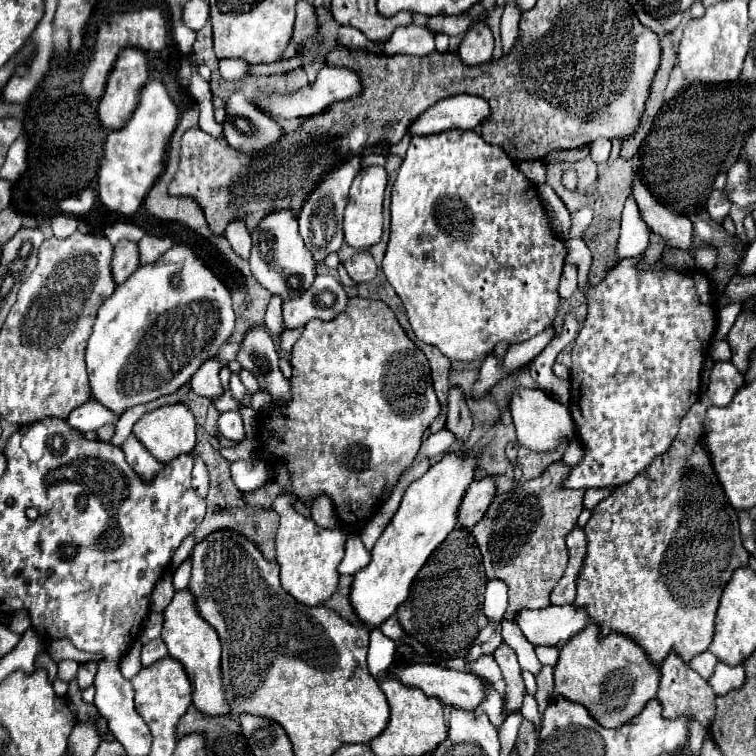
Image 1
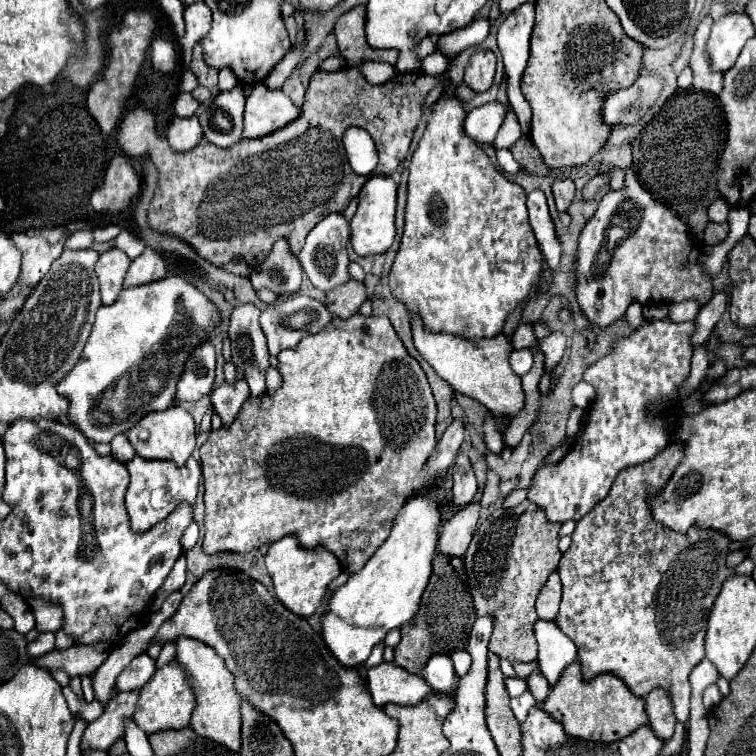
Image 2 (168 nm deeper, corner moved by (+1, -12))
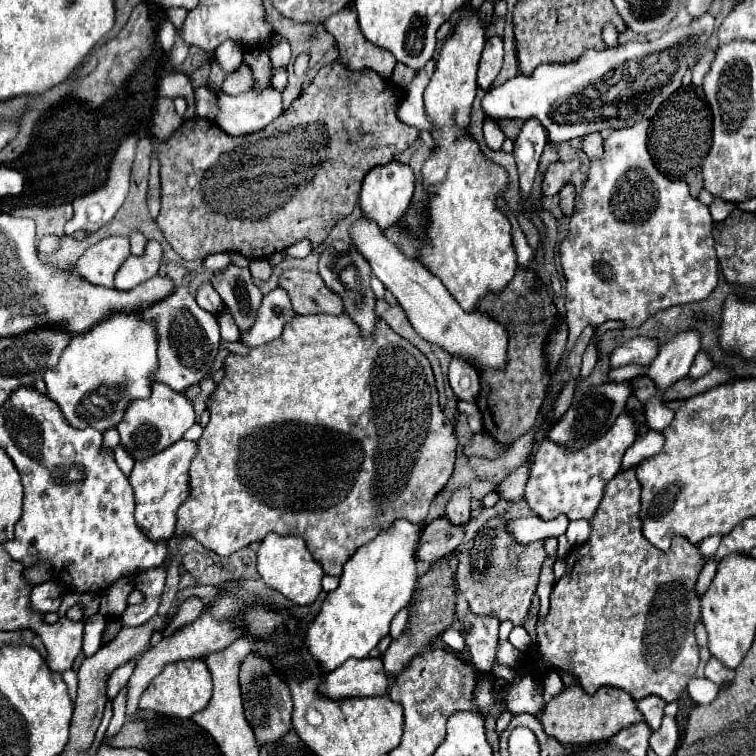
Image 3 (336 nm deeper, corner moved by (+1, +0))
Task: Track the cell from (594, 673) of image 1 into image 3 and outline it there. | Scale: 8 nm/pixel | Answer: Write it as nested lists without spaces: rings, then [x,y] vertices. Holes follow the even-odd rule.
[[[570,684],[560,692],[560,696],[554,696],[546,702],[540,720],[544,724],[544,730],[554,736],[562,744],[588,744],[606,740],[608,736],[614,736],[622,728],[636,724],[642,720],[640,712],[636,712],[636,702],[632,702],[632,696],[620,688],[598,688],[594,696],[588,696],[582,692],[580,684]]]

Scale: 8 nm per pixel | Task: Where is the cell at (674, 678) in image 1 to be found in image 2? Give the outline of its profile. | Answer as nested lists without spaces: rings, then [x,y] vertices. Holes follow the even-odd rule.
[[[654,688],[644,700],[648,724],[660,740],[668,740],[674,734],[676,718],[672,716],[672,702],[662,688]]]

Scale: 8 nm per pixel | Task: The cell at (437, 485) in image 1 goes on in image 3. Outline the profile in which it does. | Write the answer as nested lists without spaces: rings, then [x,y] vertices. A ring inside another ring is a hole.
[[[396,520],[392,528],[366,542],[346,564],[336,590],[328,592],[318,616],[306,630],[312,656],[328,670],[342,666],[350,658],[366,658],[370,650],[388,634],[392,618],[408,606],[418,582],[416,548],[422,534],[420,524]]]

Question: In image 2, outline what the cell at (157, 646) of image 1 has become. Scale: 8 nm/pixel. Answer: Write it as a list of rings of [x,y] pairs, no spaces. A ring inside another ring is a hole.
[[[144,652],[136,656],[136,660],[132,660],[132,664],[124,668],[124,672],[120,672],[120,676],[116,678],[116,690],[124,692],[124,690],[142,688],[154,676],[154,672],[156,672],[154,660]]]

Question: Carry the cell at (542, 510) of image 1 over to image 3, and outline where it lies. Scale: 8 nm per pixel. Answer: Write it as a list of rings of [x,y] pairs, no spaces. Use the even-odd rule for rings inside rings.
[[[498,514],[490,518],[484,524],[484,528],[476,532],[472,540],[462,544],[458,552],[456,584],[458,590],[466,596],[474,614],[478,616],[496,614],[500,622],[510,620],[514,626],[520,626],[528,616],[530,600],[536,592],[540,570],[546,560],[546,550],[544,550],[546,540],[518,544],[508,532],[506,524],[508,518],[504,514]]]

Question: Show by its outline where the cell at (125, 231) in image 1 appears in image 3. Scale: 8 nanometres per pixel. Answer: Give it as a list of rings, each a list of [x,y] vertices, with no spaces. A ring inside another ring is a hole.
[[[134,230],[134,232],[130,232],[130,234],[128,234],[128,238],[130,238],[132,254],[142,254],[142,252],[144,252],[144,244],[146,244],[144,234],[142,234],[142,232],[138,232],[138,230]]]

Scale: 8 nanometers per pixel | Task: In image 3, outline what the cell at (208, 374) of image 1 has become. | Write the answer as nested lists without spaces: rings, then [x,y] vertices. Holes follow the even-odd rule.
[[[186,274],[184,286],[180,286],[176,292],[166,296],[164,300],[152,304],[144,316],[156,320],[158,336],[160,336],[160,350],[158,350],[158,370],[154,374],[154,380],[170,386],[176,392],[184,392],[186,388],[198,384],[212,368],[212,362],[218,352],[220,344],[220,330],[218,320],[214,314],[202,310],[194,296],[188,292],[188,282],[194,278],[194,274]]]

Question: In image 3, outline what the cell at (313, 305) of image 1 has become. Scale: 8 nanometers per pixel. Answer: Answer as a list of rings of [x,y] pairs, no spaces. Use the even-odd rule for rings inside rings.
[[[276,288],[262,298],[262,306],[258,310],[254,326],[246,334],[242,334],[240,340],[248,346],[268,344],[280,338],[284,324],[288,324],[288,320],[294,320],[294,318],[296,318],[296,312],[292,308],[290,296],[282,288]]]

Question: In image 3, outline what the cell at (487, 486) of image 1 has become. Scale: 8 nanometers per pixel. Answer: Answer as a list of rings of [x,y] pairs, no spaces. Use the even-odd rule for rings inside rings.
[[[446,516],[436,518],[422,532],[422,538],[418,544],[418,560],[432,564],[438,558],[450,556],[456,552],[462,538],[464,538],[462,524],[460,526],[452,524],[446,520]]]

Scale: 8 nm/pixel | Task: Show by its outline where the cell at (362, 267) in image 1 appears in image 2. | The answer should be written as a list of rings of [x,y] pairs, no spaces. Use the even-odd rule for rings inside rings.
[[[350,280],[348,284],[326,292],[326,298],[322,300],[322,304],[328,308],[328,312],[334,318],[346,320],[358,312],[364,300],[366,300],[366,286],[362,282]]]

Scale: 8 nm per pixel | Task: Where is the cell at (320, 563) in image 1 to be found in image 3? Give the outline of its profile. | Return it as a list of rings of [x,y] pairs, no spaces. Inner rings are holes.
[[[268,534],[258,550],[258,572],[266,586],[282,592],[286,598],[290,598],[294,604],[312,604],[322,586],[324,570],[320,564],[316,564],[314,556],[306,550],[306,544],[300,536],[280,536],[280,534]]]

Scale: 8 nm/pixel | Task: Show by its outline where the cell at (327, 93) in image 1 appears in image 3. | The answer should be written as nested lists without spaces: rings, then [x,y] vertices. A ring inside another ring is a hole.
[[[266,88],[264,92],[246,92],[240,96],[226,96],[218,90],[220,114],[218,126],[230,136],[244,136],[266,128],[276,120],[282,108],[282,92]]]

